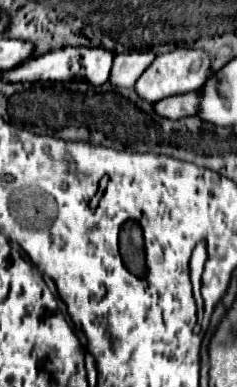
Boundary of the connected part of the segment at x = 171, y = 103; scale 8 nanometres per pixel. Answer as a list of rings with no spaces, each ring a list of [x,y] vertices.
[[[183,93],[183,95],[171,95],[153,105],[153,111],[165,119],[183,119],[191,117],[197,113],[197,103],[199,103],[199,93]]]

